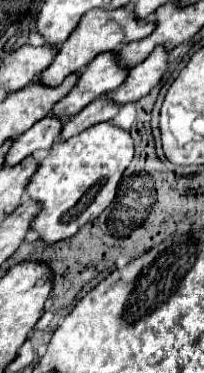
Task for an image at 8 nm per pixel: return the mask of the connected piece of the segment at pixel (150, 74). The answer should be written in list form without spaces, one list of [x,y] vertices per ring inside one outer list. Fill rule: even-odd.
[[[160,45],[150,57],[146,57],[142,63],[130,69],[128,79],[116,91],[110,91],[106,95],[122,105],[130,101],[138,101],[140,97],[148,95],[152,87],[160,83],[166,71],[168,71],[168,51]]]

